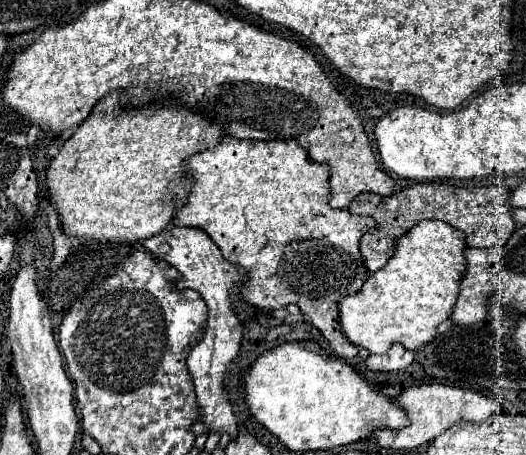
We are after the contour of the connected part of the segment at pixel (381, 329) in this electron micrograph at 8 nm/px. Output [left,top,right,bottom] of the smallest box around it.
[340,221,468,353]

